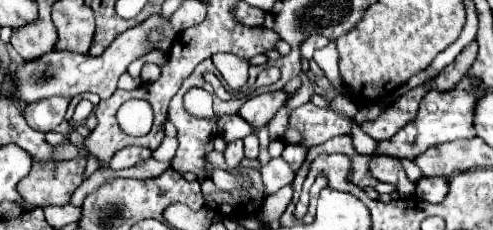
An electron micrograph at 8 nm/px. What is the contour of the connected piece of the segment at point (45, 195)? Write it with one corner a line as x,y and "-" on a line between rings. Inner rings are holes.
84,156
66,162
36,160
32,172
20,180
18,194
24,202
38,208
70,204
74,190
82,184
84,170
86,170

